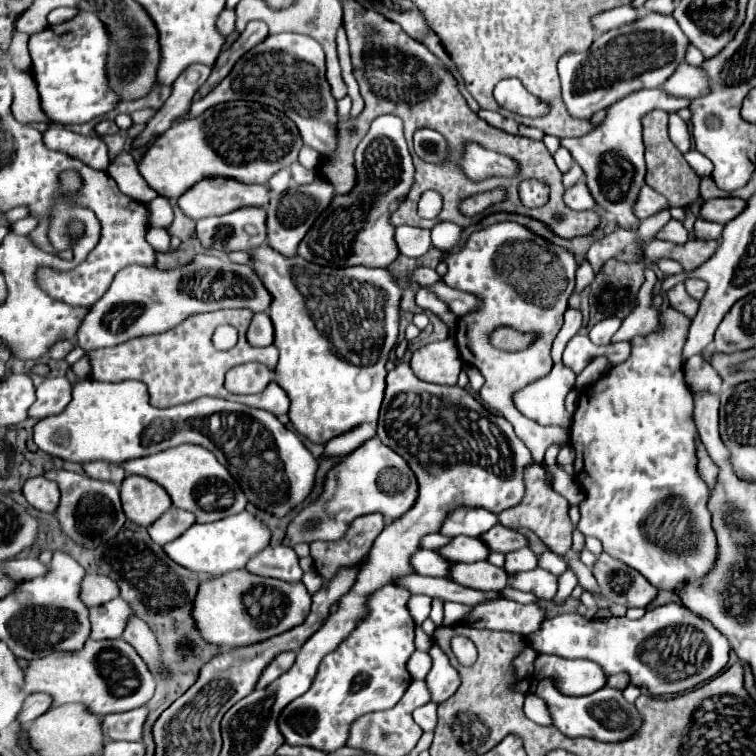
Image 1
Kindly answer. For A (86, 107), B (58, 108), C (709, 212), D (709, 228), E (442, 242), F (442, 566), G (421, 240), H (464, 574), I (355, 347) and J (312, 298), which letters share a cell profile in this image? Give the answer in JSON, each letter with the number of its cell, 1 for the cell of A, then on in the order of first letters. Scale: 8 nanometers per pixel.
{"A":1,"B":1,"C":2,"D":3,"E":4,"F":5,"G":6,"H":7,"I":8,"J":8}

